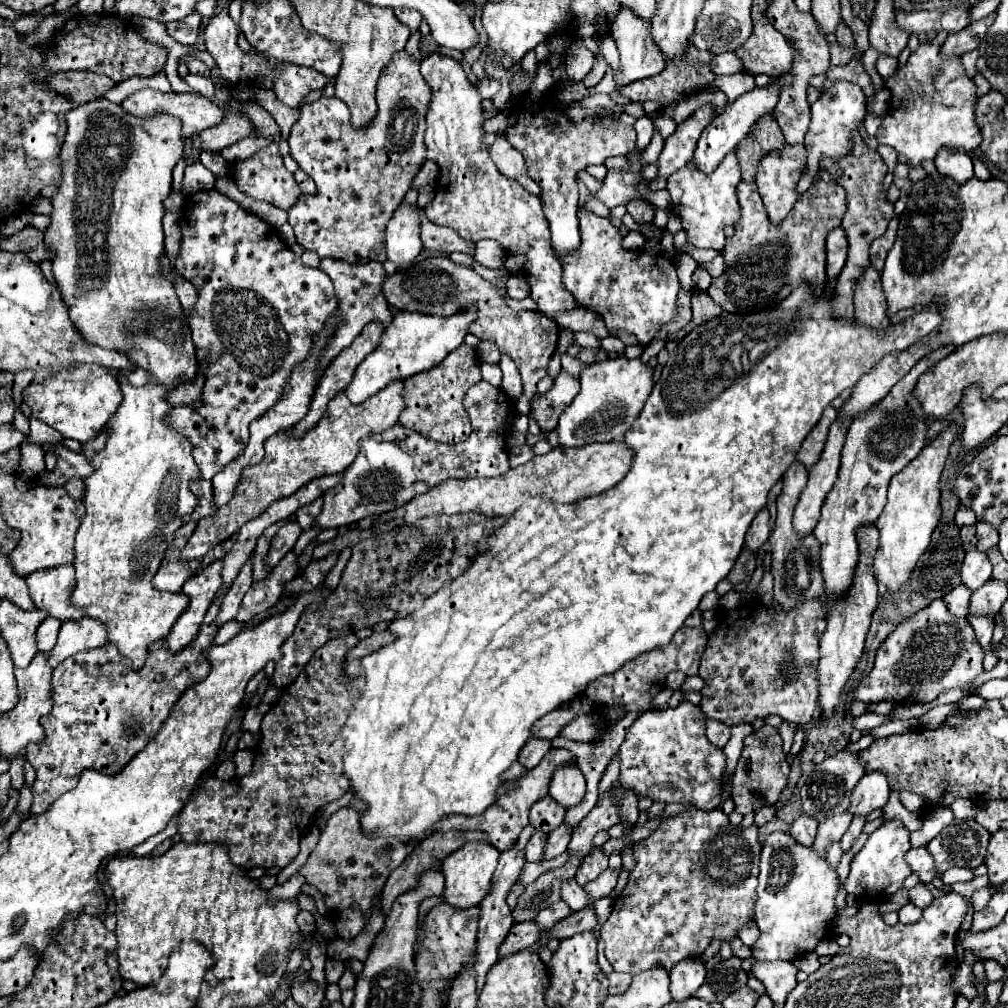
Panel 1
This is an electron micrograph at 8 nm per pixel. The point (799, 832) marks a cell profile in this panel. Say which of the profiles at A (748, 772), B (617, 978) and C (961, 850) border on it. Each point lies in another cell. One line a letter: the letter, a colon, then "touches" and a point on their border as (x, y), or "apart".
A: apart
B: apart
C: apart

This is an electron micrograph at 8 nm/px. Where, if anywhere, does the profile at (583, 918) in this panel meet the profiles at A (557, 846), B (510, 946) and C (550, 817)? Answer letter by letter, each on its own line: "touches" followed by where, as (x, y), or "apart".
A: apart
B: touches (533, 942)
C: apart

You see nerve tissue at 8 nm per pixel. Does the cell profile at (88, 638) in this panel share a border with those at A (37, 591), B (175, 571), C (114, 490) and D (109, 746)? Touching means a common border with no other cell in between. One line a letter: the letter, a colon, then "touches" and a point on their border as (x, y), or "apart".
A: touches (74, 620)
B: apart
C: touches (101, 623)
D: touches (78, 653)

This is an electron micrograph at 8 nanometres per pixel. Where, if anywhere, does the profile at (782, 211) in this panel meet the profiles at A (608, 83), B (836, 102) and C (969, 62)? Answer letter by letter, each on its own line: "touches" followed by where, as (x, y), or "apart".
A: apart
B: touches (806, 154)
C: apart

